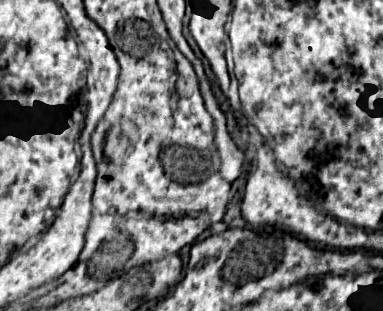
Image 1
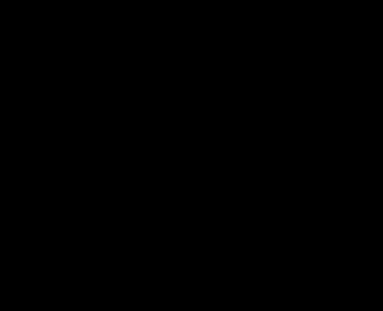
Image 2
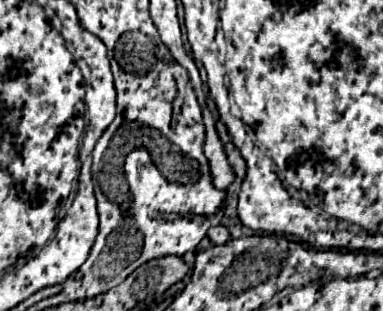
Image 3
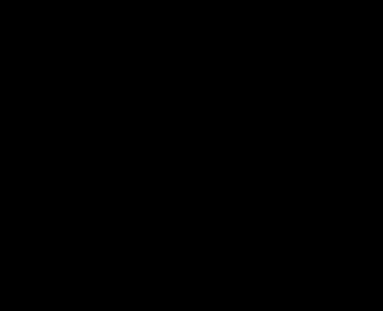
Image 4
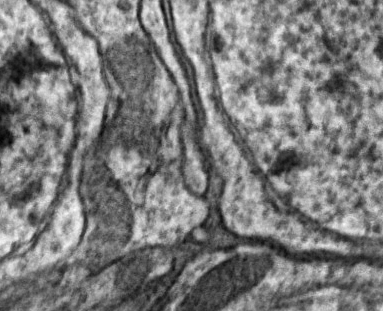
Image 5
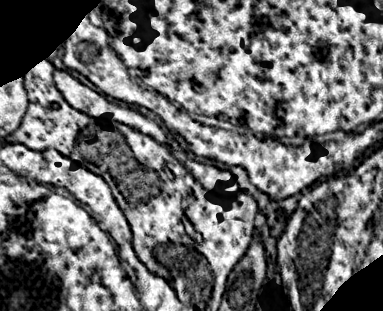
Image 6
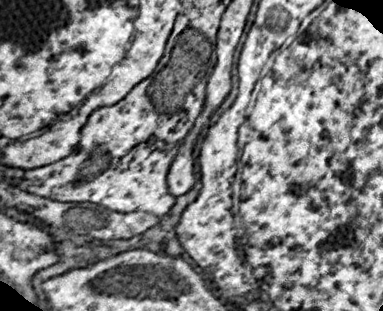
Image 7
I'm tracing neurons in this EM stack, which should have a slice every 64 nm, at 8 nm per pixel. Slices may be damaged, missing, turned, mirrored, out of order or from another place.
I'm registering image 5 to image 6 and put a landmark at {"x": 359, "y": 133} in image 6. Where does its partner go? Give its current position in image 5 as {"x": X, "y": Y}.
{"x": 328, "y": 238}

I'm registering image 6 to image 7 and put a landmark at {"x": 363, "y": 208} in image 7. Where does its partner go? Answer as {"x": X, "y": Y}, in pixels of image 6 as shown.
{"x": 293, "y": 13}

